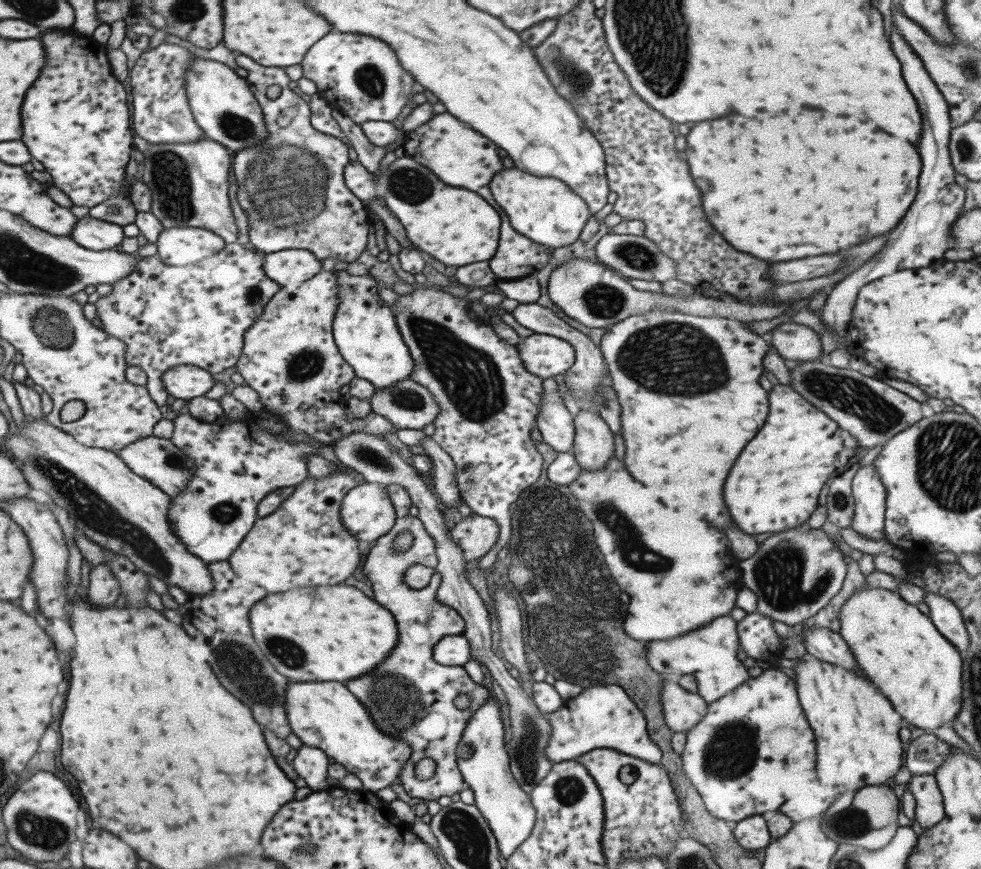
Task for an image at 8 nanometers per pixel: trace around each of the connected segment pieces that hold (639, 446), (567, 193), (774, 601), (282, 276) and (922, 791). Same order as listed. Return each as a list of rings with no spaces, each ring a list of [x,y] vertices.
[[[655,307],[646,313],[628,316],[612,324],[601,336],[598,347],[601,349],[605,364],[607,364],[610,386],[616,395],[616,400],[621,410],[620,435],[623,438],[625,447],[622,463],[627,468],[627,472],[633,476],[633,480],[637,480],[637,482],[641,482],[645,486],[647,498],[651,502],[653,502],[653,496],[649,496],[649,486],[653,486],[656,500],[659,502],[659,504],[655,504],[655,516],[653,518],[659,520],[659,506],[663,506],[663,510],[673,512],[679,522],[685,522],[685,524],[691,524],[691,526],[697,526],[697,522],[709,522],[717,530],[725,530],[725,528],[735,526],[729,512],[727,512],[727,508],[725,508],[725,504],[723,504],[723,482],[725,482],[727,472],[733,466],[737,454],[753,438],[753,434],[761,428],[761,424],[763,424],[763,420],[767,416],[767,392],[757,384],[757,378],[764,371],[762,359],[770,346],[757,334],[753,334],[749,328],[745,328],[743,323],[735,319],[691,316],[687,313],[677,312],[677,309]]]
[[[517,168],[497,172],[489,182],[489,190],[493,200],[509,216],[515,232],[551,249],[575,242],[591,215],[585,202],[565,182],[549,176],[533,176]]]
[[[806,525],[773,532],[757,546],[757,550],[739,562],[740,581],[745,589],[749,589],[755,597],[755,611],[772,620],[778,620],[787,626],[797,626],[811,620],[812,616],[826,606],[841,588],[845,576],[845,555],[839,550],[837,544],[828,538],[821,529],[811,529]]]
[[[287,249],[265,253],[263,271],[274,283],[282,286],[287,283],[309,280],[321,270],[321,261],[303,249]]]
[[[912,774],[907,782],[907,789],[913,799],[913,818],[921,828],[931,828],[944,817],[942,796],[931,774]]]

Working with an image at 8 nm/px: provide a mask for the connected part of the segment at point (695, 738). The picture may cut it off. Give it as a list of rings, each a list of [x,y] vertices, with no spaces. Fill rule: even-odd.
[[[778,669],[762,670],[759,676],[749,677],[731,692],[707,703],[705,716],[685,734],[680,757],[683,773],[701,795],[707,812],[728,823],[772,811],[783,812],[783,804],[793,808],[793,798],[797,798],[797,804],[807,804],[807,814],[821,815],[834,797],[831,785],[819,783],[815,776],[816,742],[799,705],[795,681]]]

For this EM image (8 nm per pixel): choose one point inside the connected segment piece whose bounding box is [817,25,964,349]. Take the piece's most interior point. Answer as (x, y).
(924, 233)

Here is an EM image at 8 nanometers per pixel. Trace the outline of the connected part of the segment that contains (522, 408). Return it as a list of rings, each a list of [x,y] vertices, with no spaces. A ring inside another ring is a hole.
[[[428,284],[426,288],[418,290],[411,289],[409,294],[397,295],[397,299],[393,302],[393,305],[391,305],[390,308],[397,328],[399,329],[399,333],[401,333],[401,338],[405,345],[407,345],[409,355],[411,355],[414,363],[410,380],[420,384],[420,386],[423,386],[426,390],[429,390],[429,393],[433,396],[433,399],[439,408],[437,418],[435,418],[436,420],[434,421],[435,428],[433,428],[433,430],[435,432],[433,432],[429,438],[434,443],[437,443],[437,445],[443,449],[443,452],[451,457],[451,461],[453,461],[456,468],[454,475],[460,499],[469,507],[471,512],[482,517],[492,518],[499,527],[499,534],[497,535],[495,546],[477,560],[477,567],[484,570],[485,568],[496,564],[495,560],[497,552],[506,545],[505,542],[508,542],[510,538],[510,504],[516,502],[516,499],[521,495],[521,492],[527,488],[527,486],[531,486],[531,484],[537,480],[537,477],[541,472],[542,458],[535,448],[535,443],[531,440],[530,432],[532,429],[536,428],[535,416],[537,416],[537,412],[539,412],[542,402],[543,388],[541,379],[525,371],[519,355],[517,355],[517,349],[515,349],[515,346],[508,344],[501,338],[497,337],[497,334],[495,334],[487,322],[475,321],[467,317],[466,304],[469,305],[464,299],[457,298],[451,294],[439,291],[438,289],[433,290],[429,288]]]

